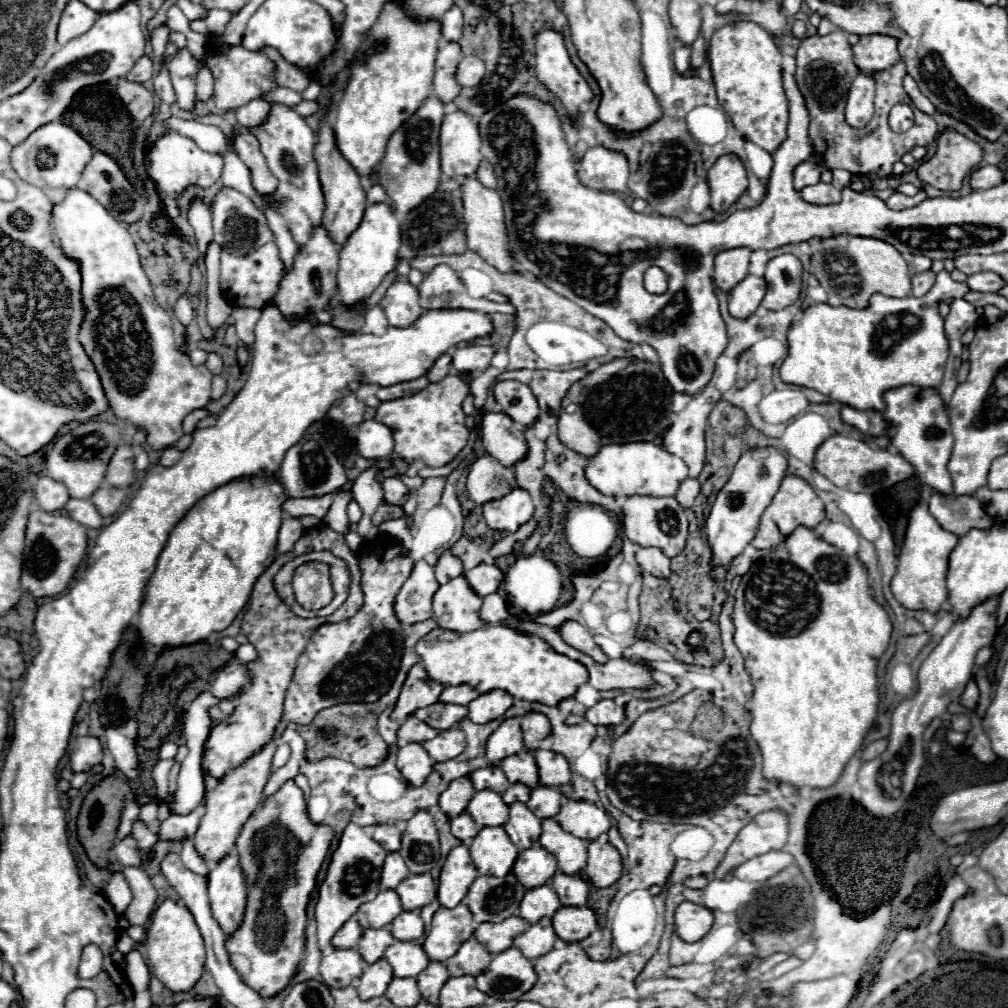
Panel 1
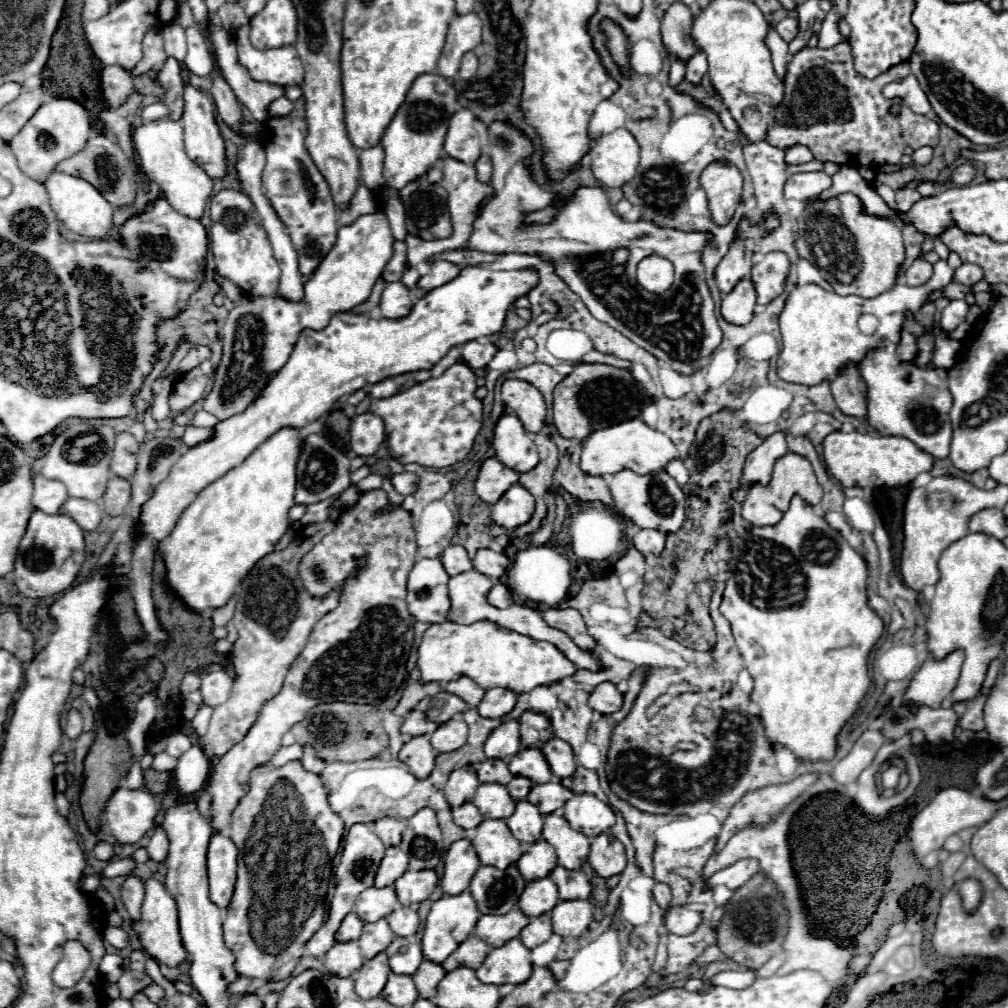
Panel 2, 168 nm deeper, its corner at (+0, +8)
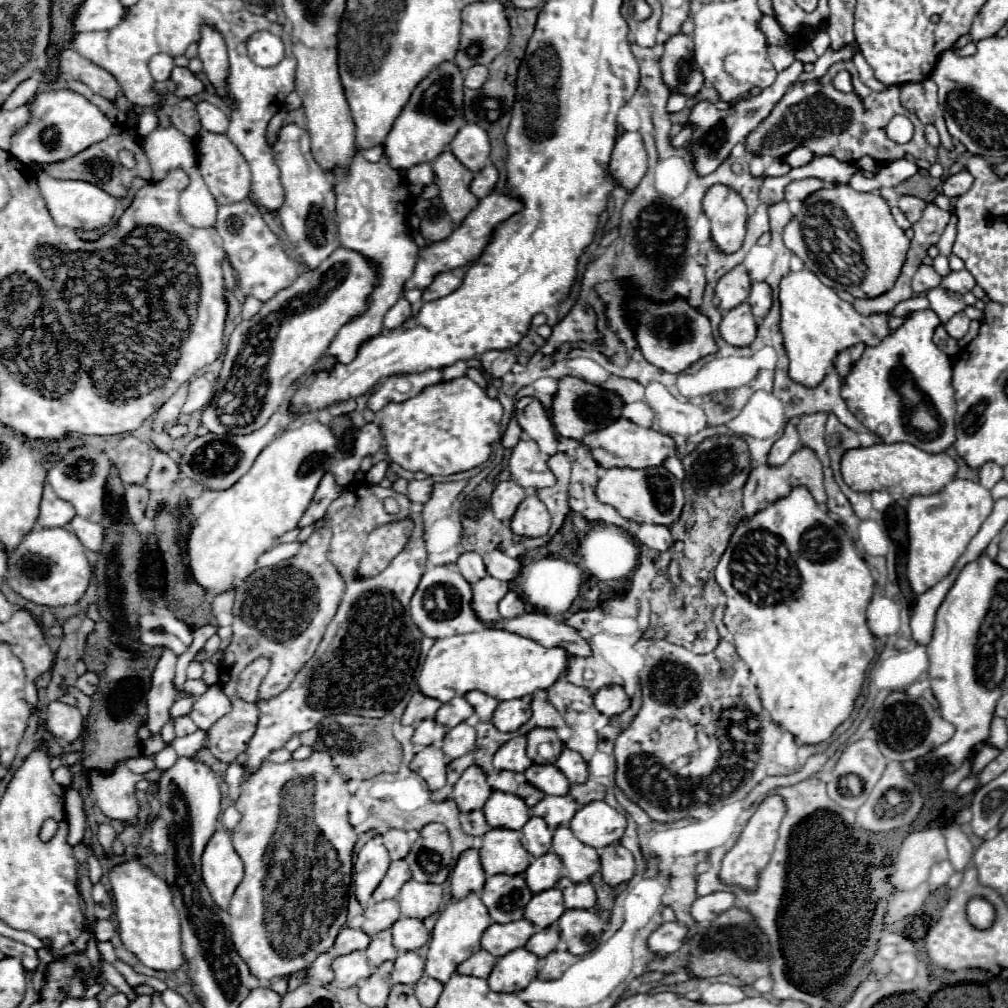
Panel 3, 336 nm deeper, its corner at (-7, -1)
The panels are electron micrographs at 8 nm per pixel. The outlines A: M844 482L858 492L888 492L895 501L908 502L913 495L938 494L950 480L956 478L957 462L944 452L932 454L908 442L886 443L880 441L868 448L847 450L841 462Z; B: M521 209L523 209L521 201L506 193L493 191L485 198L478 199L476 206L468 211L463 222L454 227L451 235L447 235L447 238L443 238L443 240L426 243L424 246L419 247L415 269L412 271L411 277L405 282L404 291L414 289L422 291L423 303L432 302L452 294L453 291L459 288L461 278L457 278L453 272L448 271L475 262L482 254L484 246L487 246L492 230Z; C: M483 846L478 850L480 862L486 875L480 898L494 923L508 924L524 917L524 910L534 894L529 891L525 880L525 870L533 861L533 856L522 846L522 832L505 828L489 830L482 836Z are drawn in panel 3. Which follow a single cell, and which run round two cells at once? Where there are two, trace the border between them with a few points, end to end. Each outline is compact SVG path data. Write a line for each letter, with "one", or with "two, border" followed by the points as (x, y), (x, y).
A: one
B: two, border (447, 271), (438, 273), (427, 287), (421, 290)
C: two, border (523, 873), (495, 873), (486, 877)

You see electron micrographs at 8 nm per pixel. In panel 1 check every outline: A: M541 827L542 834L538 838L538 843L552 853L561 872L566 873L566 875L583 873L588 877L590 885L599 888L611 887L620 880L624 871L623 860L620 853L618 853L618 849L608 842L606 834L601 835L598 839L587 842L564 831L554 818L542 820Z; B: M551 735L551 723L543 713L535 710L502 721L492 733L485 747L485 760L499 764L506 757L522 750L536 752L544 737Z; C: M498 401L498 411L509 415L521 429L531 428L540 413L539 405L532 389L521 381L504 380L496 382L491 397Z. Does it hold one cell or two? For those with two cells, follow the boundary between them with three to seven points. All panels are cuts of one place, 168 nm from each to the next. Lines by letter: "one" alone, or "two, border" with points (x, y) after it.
A: two, border (587, 842), (587, 859), (582, 869), (583, 872)
B: two, border (519, 717), (518, 722), (525, 749)
C: one

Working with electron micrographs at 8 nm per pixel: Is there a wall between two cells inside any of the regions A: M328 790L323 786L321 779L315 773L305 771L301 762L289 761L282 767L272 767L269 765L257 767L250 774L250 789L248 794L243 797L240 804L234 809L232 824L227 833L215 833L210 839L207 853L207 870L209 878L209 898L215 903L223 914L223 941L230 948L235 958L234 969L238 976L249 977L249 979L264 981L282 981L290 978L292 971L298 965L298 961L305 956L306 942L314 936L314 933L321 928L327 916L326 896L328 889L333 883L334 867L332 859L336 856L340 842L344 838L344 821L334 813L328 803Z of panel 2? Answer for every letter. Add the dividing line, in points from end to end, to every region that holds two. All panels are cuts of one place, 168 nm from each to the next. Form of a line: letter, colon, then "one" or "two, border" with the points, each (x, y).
A: two, border (227, 832), (238, 852), (234, 888), (231, 899), (224, 911)

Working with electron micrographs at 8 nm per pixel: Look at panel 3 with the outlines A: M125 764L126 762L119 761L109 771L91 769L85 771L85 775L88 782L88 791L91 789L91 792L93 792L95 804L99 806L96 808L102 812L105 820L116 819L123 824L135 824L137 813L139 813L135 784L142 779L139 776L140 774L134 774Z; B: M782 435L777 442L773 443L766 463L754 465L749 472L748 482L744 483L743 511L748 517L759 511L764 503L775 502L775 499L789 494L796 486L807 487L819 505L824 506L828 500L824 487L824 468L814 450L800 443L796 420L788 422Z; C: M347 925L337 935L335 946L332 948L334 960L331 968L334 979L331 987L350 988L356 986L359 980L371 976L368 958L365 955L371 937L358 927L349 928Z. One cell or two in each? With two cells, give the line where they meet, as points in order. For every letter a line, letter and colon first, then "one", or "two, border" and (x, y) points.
A: one
B: two, border (801, 444), (782, 464), (770, 465), (766, 463)
C: two, border (363, 951), (350, 951), (334, 957)

